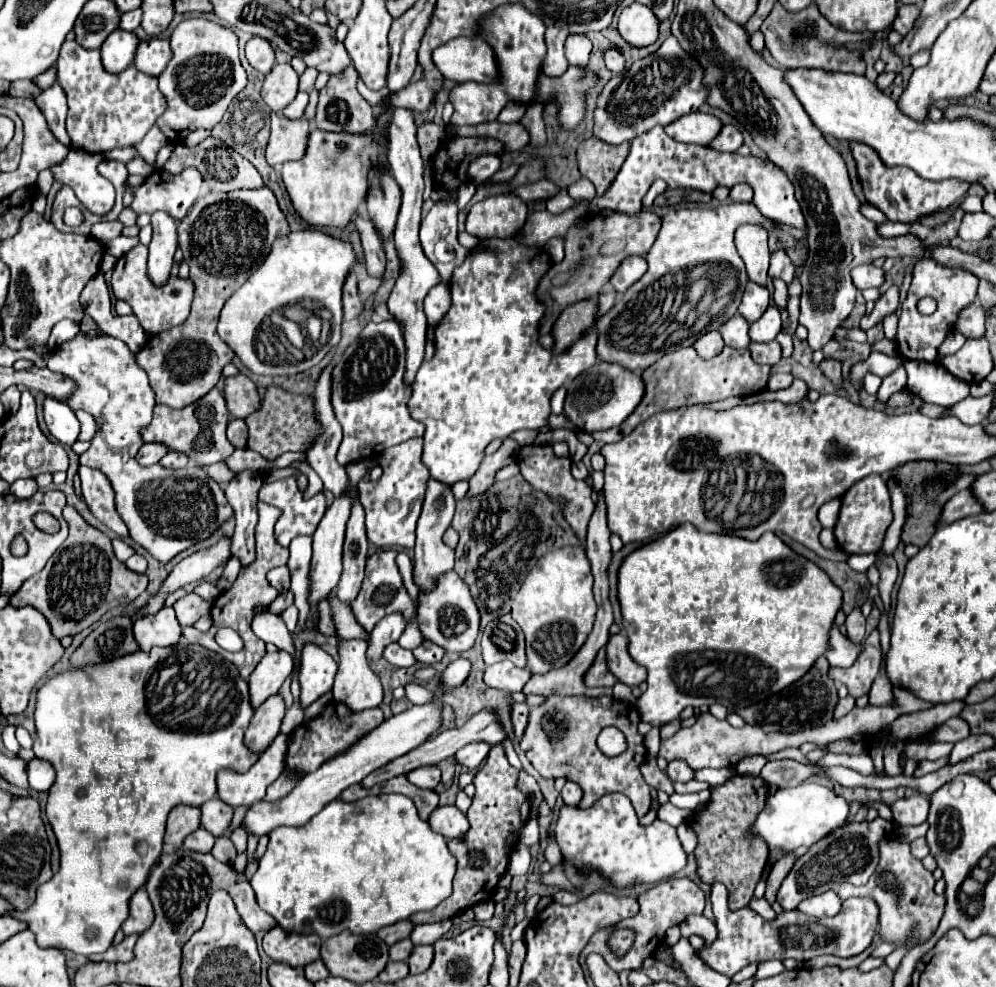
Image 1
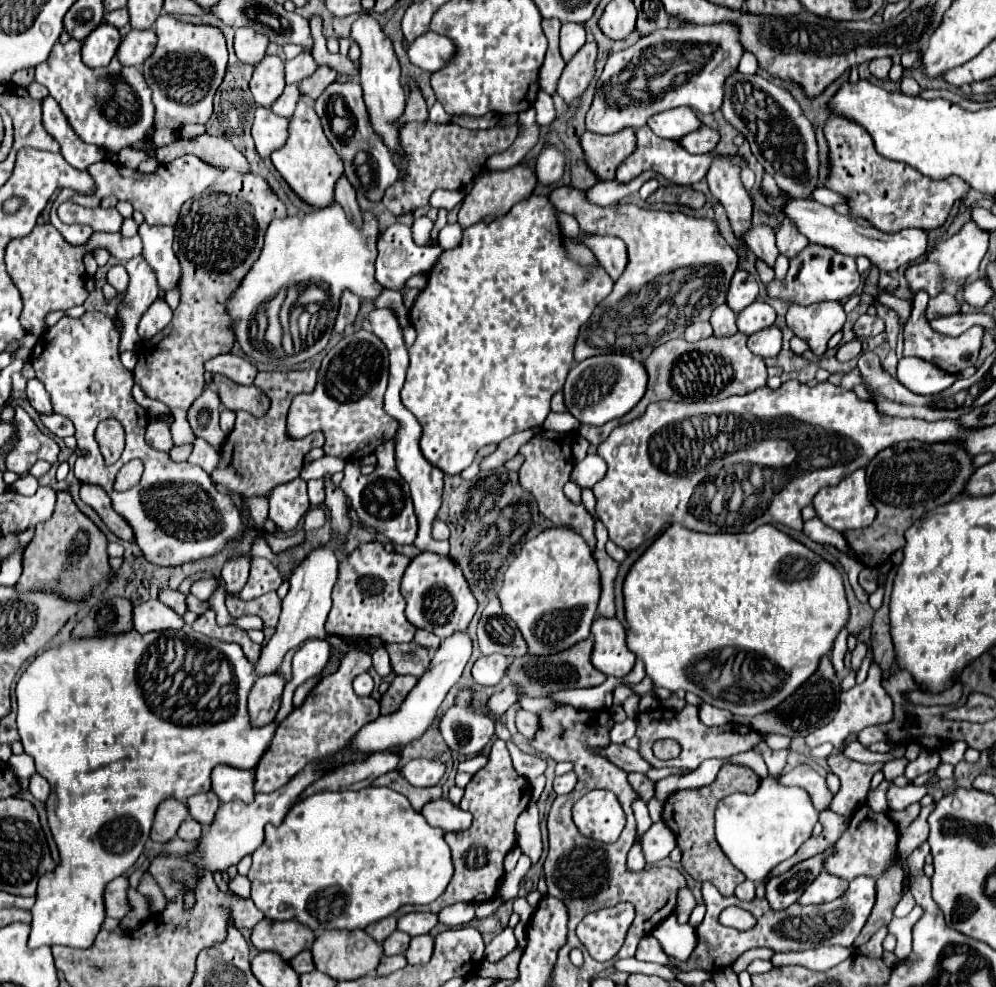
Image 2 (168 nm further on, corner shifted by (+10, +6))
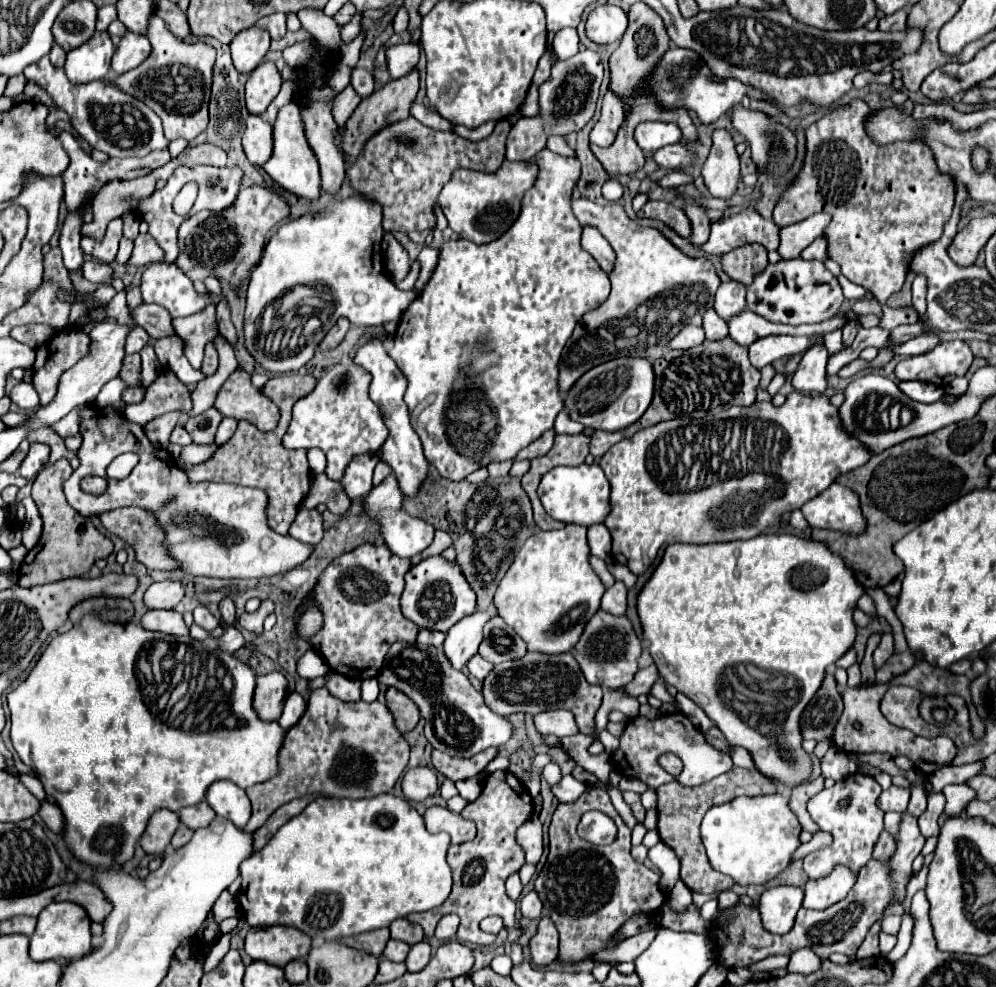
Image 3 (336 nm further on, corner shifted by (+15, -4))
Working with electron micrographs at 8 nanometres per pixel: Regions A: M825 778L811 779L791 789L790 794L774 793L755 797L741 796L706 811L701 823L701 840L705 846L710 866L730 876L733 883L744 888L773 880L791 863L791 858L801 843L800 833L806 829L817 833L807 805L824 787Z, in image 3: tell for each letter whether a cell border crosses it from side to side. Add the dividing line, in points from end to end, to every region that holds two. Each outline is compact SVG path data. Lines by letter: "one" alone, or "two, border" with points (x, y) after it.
A: two, border (789, 794), (788, 804), (798, 823), (803, 828)

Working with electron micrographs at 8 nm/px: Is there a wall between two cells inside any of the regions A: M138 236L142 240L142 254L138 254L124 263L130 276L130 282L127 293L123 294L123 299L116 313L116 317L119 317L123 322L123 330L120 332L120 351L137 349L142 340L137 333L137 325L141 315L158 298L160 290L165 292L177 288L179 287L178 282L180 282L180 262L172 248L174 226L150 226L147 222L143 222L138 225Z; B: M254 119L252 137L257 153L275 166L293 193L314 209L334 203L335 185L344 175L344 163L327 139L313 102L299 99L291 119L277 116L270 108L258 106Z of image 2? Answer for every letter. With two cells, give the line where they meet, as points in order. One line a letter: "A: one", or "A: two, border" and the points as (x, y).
A: two, border (142, 253), (148, 265), (155, 272), (160, 289)
B: two, border (290, 119), (286, 142), (276, 149), (269, 159)

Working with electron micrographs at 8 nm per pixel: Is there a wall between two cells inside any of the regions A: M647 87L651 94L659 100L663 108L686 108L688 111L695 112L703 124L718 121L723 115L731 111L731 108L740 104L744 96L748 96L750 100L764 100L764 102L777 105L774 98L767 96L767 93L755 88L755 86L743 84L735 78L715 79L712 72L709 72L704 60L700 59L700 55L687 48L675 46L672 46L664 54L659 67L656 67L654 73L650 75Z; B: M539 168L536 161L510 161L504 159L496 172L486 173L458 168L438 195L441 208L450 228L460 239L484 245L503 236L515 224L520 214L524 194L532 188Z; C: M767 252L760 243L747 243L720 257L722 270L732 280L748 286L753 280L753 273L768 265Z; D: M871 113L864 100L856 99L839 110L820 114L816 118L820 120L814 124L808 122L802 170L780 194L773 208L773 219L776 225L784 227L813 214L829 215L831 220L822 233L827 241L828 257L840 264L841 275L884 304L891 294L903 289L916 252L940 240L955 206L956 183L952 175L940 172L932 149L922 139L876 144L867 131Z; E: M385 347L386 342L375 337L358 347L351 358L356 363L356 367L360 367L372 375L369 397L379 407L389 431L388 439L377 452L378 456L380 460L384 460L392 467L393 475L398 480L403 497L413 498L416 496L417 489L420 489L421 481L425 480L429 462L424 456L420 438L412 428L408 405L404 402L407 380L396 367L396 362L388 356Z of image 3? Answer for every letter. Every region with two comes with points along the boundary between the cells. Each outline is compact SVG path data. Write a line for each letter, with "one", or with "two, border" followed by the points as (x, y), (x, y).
A: one
B: one
C: one
D: one
E: one

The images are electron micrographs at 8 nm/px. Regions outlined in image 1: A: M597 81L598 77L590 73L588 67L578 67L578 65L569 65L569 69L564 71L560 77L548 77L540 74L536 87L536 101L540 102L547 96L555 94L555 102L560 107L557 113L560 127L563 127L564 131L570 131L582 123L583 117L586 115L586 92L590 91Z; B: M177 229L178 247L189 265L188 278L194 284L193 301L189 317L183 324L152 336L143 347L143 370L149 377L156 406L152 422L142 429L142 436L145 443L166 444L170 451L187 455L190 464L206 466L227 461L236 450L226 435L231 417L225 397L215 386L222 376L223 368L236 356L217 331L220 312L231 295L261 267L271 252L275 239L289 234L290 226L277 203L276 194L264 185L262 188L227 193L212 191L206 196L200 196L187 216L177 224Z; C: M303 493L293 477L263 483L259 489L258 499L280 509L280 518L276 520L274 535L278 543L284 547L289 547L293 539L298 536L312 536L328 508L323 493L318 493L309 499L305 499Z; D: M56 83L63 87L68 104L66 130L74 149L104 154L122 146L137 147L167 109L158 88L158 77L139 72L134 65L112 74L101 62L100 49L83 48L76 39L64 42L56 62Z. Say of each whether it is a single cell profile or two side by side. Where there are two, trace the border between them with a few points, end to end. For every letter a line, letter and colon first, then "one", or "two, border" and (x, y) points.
A: one
B: two, border (215, 387), (182, 408), (173, 408), (160, 403), (156, 405)
C: one
D: one

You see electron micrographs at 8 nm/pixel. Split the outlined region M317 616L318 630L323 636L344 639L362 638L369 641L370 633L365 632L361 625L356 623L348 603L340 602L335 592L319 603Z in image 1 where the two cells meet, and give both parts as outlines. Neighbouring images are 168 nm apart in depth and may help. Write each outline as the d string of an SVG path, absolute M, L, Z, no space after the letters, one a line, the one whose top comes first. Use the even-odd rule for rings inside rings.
M335 592L329 594L328 601L333 611L336 633L338 633L339 638L362 638L369 641L370 633L365 632L361 625L356 623L353 613L351 613L348 607L348 603L340 602Z
M328 599L322 600L318 605L318 630L323 636L338 637L336 625L333 619L333 611Z

